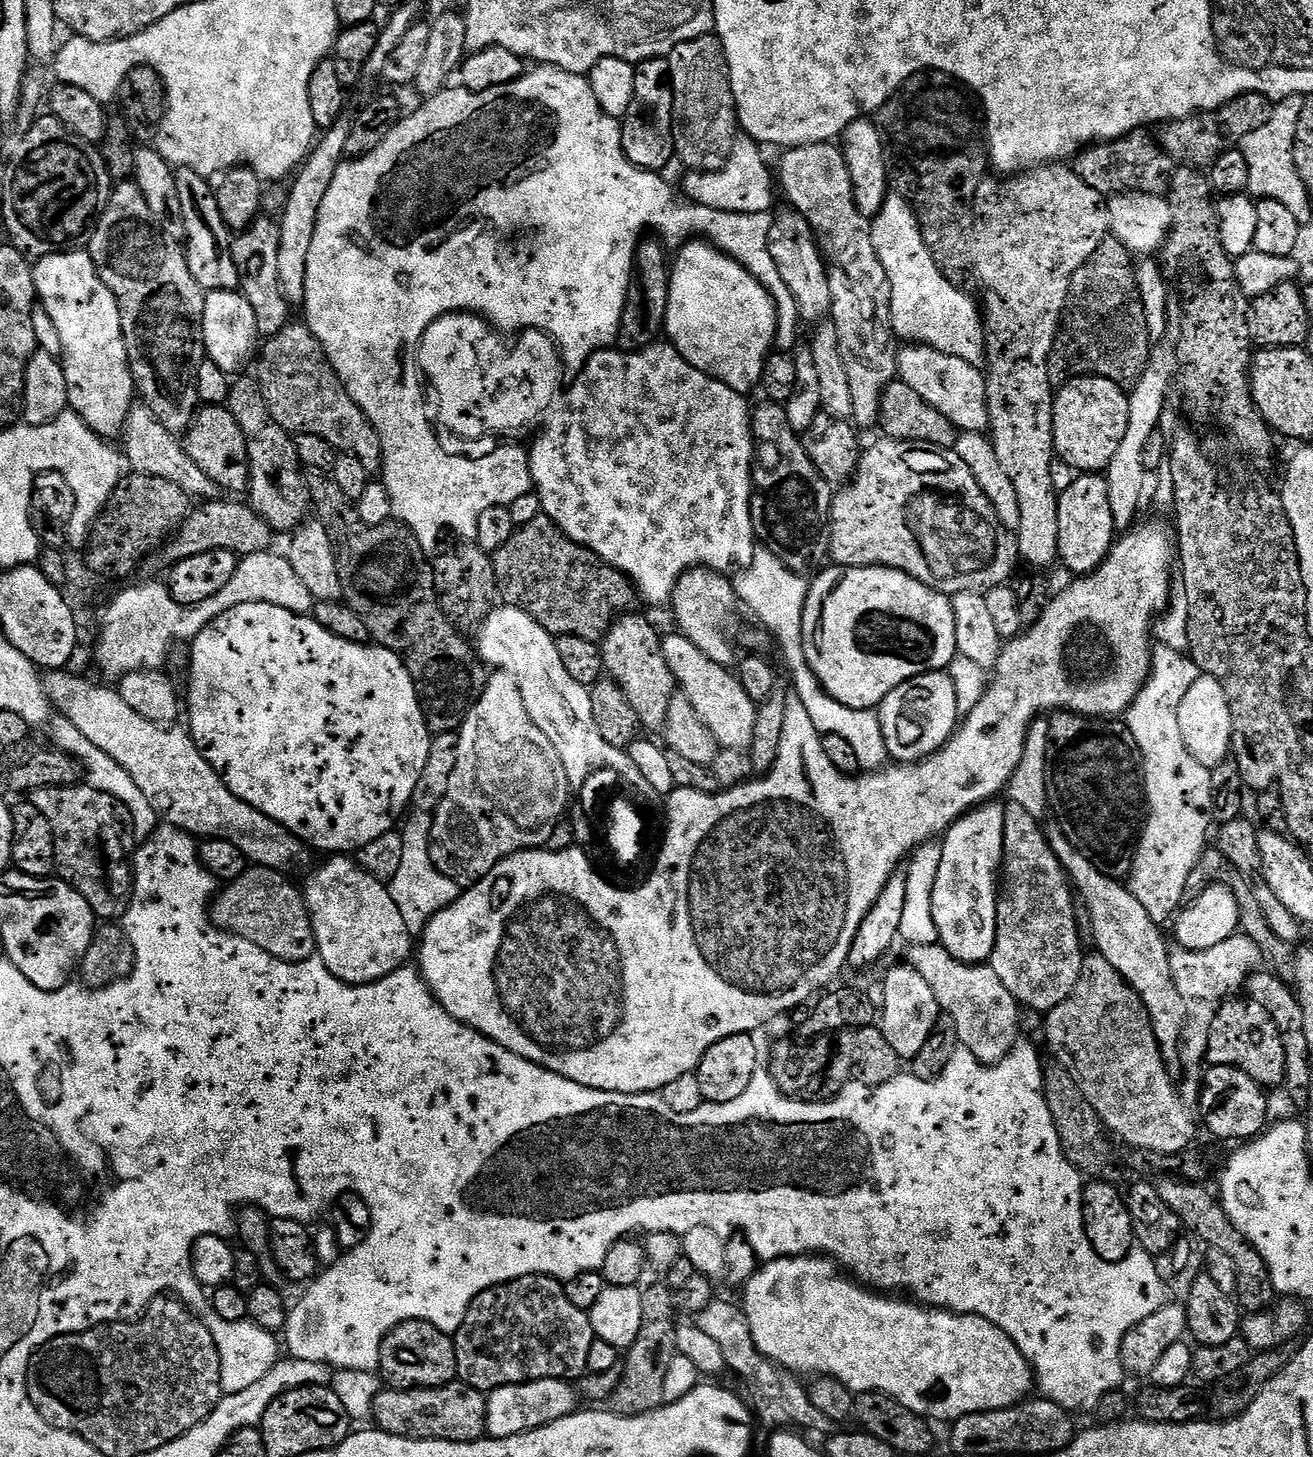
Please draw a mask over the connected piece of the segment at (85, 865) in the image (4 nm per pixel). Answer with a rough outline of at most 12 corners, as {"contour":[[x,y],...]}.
{"contour":[[87,786],[43,788],[59,879],[101,921],[134,883],[121,805]]}

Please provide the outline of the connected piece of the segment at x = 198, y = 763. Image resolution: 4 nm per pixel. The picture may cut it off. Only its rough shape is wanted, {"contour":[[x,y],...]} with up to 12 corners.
{"contour":[[68,670],[48,702],[165,825],[288,870],[309,849],[239,800],[180,726]]}

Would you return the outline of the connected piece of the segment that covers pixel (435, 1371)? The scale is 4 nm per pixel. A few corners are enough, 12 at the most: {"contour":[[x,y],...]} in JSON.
{"contour":[[425,1320],[384,1335],[390,1388],[457,1379],[456,1341]]}

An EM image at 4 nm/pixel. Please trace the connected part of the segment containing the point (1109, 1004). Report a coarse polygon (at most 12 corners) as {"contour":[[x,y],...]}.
{"contour":[[1099,954],[1047,1012],[1055,1063],[1132,1150],[1196,1132],[1144,1003]]}

